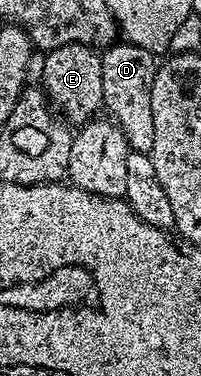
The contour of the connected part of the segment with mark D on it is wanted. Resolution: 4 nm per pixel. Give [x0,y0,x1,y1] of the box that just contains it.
[102,41,155,152]

